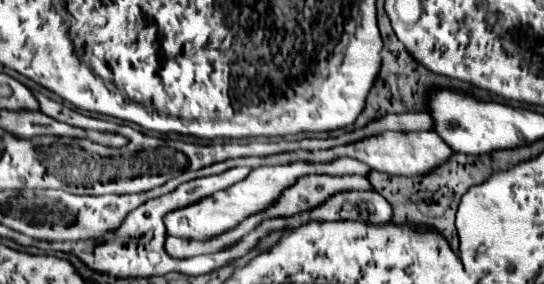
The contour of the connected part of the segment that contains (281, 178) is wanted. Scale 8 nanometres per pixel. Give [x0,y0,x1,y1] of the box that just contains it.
[166,158,370,240]

